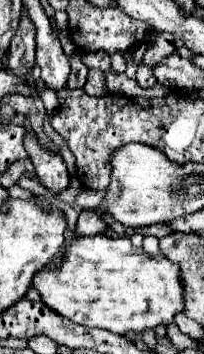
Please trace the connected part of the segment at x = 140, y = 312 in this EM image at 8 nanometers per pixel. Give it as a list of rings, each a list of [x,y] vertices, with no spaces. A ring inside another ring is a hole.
[[[94,235],[70,239],[64,247],[62,261],[56,267],[42,267],[34,275],[32,287],[38,291],[42,303],[54,313],[74,323],[120,335],[172,323],[174,315],[184,309],[178,265],[164,255],[150,257],[142,253],[128,237],[110,239]]]

